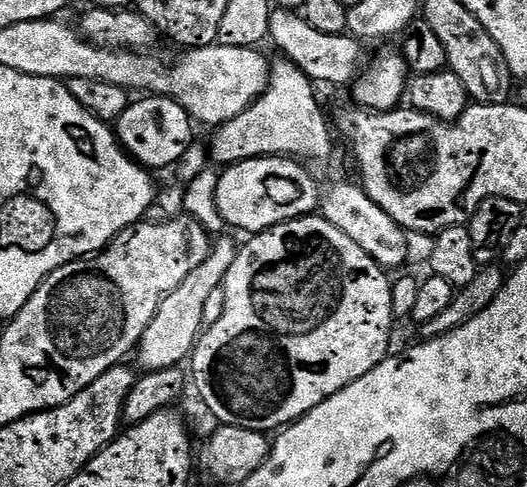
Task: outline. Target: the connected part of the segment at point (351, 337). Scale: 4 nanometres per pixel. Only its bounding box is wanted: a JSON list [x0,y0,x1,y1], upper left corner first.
[191,214,395,433]

